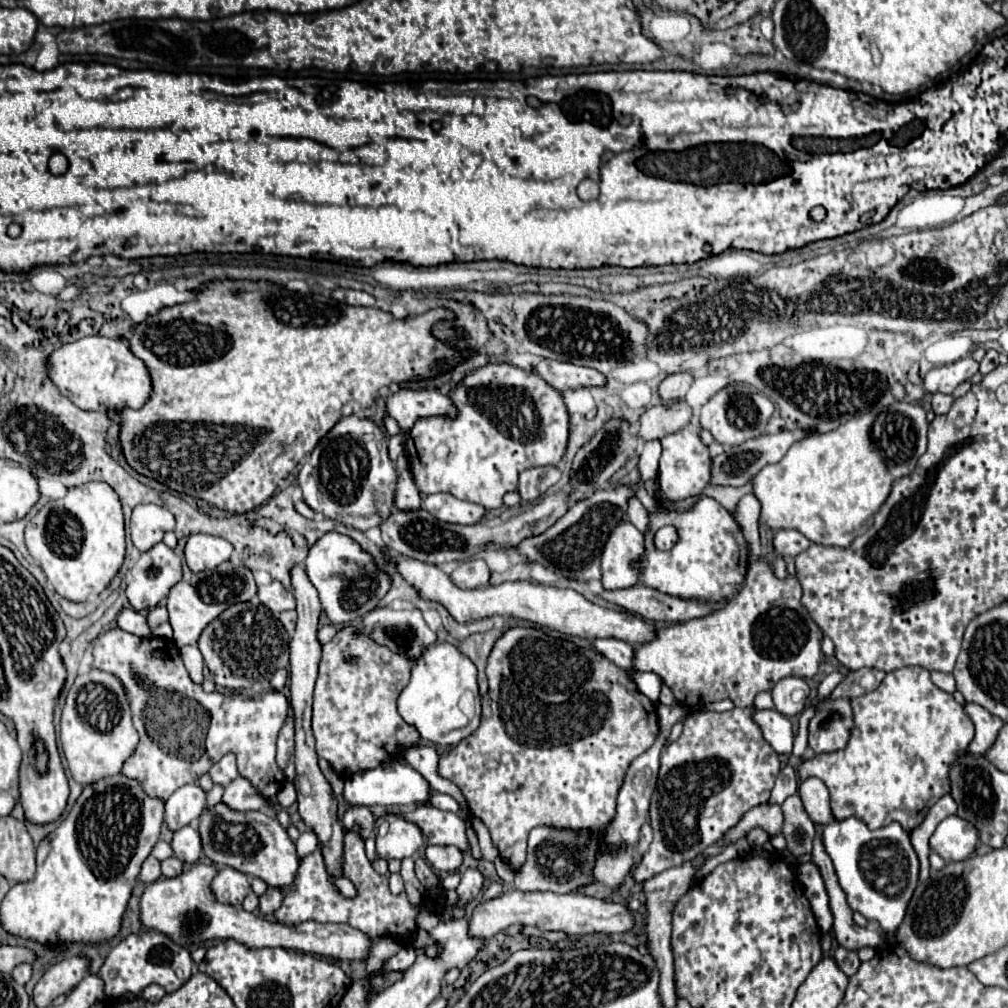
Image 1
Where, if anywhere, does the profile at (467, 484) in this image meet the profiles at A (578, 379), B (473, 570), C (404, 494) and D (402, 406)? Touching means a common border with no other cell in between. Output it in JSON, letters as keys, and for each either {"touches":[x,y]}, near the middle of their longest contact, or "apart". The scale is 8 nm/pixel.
{"A":{"touches":[547,383]},"B":"apart","C":{"touches":[414,482]},"D":{"touches":[439,415]}}

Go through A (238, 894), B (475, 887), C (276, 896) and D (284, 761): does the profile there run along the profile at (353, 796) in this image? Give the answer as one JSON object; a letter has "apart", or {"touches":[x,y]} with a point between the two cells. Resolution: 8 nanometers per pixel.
{"A":"apart","B":"apart","C":"apart","D":"apart"}

